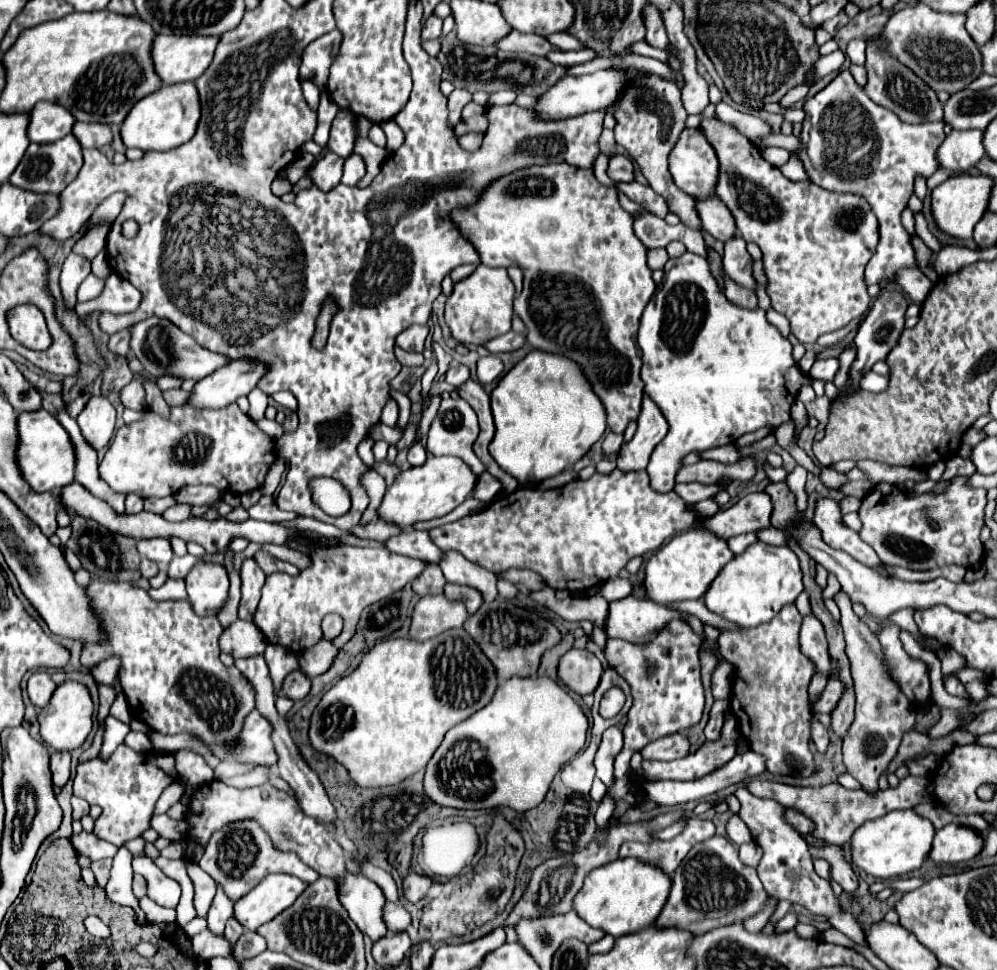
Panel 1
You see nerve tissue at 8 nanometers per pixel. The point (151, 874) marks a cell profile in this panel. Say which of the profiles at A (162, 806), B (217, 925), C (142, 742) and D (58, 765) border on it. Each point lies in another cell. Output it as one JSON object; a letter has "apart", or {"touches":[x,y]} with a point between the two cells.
{"A":"apart","B":"apart","C":"apart","D":"apart"}

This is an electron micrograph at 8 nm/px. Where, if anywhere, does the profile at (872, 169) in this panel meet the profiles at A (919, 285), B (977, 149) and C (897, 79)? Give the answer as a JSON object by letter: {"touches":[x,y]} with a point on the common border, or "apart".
{"A":{"touches":[899,270]},"B":{"touches":[938,149]},"C":{"touches":[896,114]}}

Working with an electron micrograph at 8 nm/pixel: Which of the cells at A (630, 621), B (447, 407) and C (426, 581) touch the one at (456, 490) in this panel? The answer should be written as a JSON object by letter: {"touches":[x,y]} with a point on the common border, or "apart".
{"A":"apart","B":{"touches":[460,458]},"C":"apart"}

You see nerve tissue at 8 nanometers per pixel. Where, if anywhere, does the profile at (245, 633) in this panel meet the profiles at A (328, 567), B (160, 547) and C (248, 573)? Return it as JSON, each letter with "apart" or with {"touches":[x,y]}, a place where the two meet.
{"A":{"touches":[261,631]},"B":"apart","C":{"touches":[246,620]}}

